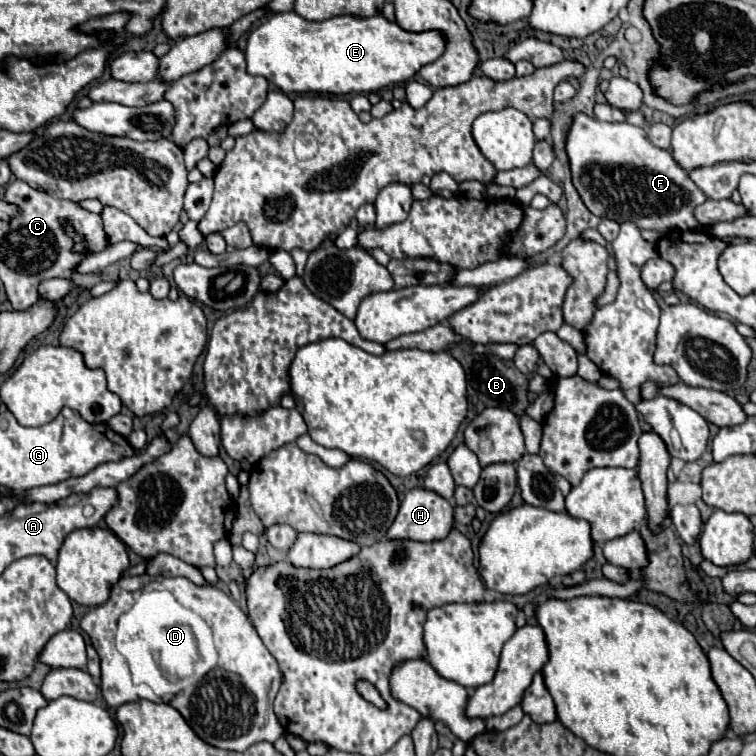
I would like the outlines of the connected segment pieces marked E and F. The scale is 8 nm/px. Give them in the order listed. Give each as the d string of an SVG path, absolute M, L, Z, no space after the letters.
M280 12L268 16L248 38L246 62L248 72L264 76L274 82L282 92L328 92L336 96L344 94L370 94L382 88L408 82L422 66L438 60L446 52L446 38L438 30L408 32L398 22L386 20L382 14L360 18L360 16L334 16L322 22L310 22L296 12Z
M578 114L574 118L574 124L568 132L568 142L566 142L566 152L570 158L570 168L572 168L572 180L574 186L584 200L586 208L600 216L600 218L612 218L616 222L634 222L640 230L654 230L660 234L670 232L670 228L678 230L700 230L702 226L694 218L694 206L700 206L706 202L706 194L694 186L690 180L688 172L678 166L678 162L672 158L668 150L656 148L648 138L644 128L632 126L626 122L610 124L610 122L600 122L590 116Z

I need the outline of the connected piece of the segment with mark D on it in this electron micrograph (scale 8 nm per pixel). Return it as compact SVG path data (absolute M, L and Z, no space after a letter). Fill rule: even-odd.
M159 575L155 578L152 576L124 578L112 588L112 594L104 604L90 608L82 616L80 628L90 636L90 642L100 656L100 668L102 668L100 692L102 698L108 702L108 706L116 708L118 704L142 699L170 704L184 716L188 726L204 742L216 748L226 748L236 752L244 752L248 746L262 741L274 743L284 733L284 728L278 722L273 710L273 700L282 682L278 664L262 644L248 616L238 608L238 604L228 594L224 594L216 586L212 584L196 586L184 577L168 578ZM136 586L144 587L134 592L132 600L131 595L127 598L122 595L122 590L130 592ZM170 676L174 676L176 682L172 682ZM244 688L250 692L240 696L240 690ZM246 704L254 706L254 718L246 718Z

